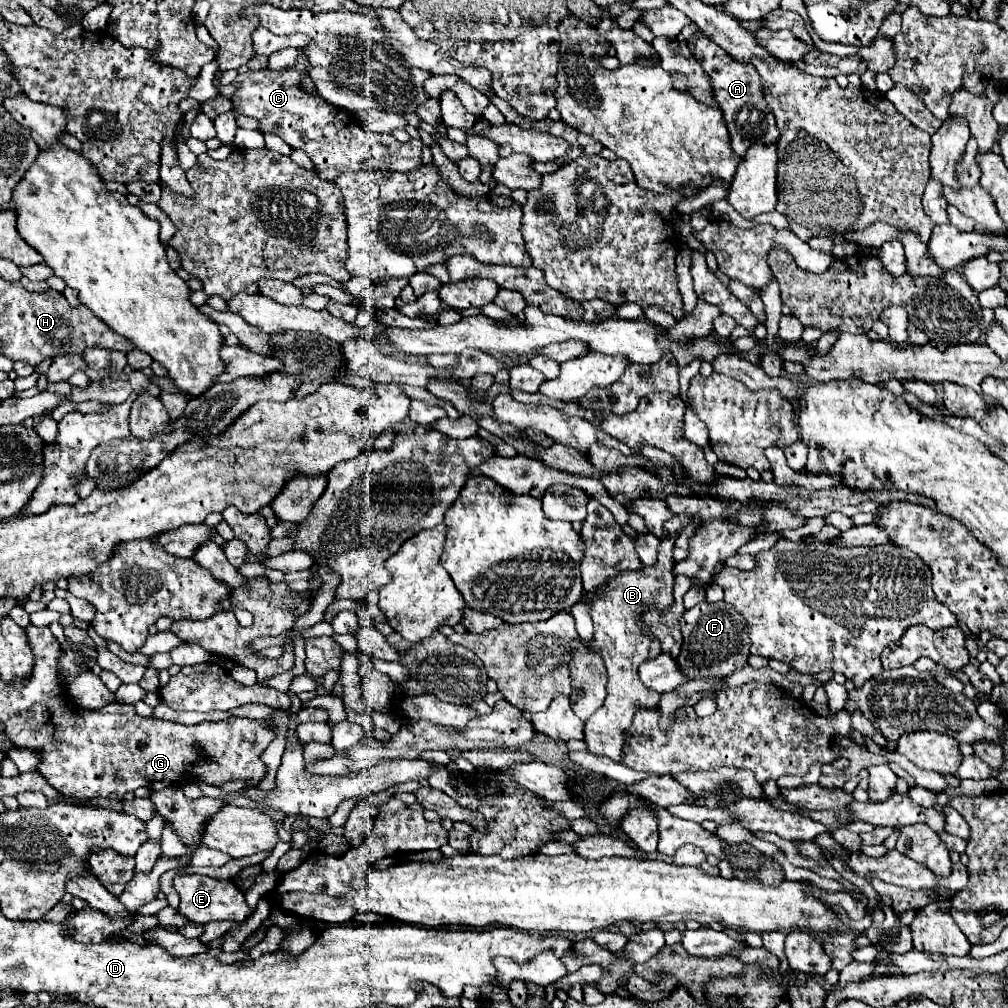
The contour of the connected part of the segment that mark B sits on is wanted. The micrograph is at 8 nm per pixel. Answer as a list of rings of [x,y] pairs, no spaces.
[[[682,512],[682,514],[674,514],[672,520],[664,522],[666,536],[660,538],[656,564],[642,566],[642,570],[636,570],[636,572],[624,572],[624,574],[612,576],[602,586],[598,586],[594,592],[584,594],[590,604],[590,616],[594,622],[594,638],[590,642],[590,648],[592,652],[602,656],[606,670],[608,670],[606,700],[584,724],[584,742],[588,744],[588,750],[592,754],[620,760],[622,746],[626,740],[626,730],[630,728],[632,716],[636,714],[636,710],[640,706],[648,706],[648,708],[658,706],[660,694],[640,684],[638,664],[662,652],[660,640],[654,634],[644,632],[638,626],[638,622],[644,620],[646,612],[652,612],[652,610],[664,612],[672,606],[672,586],[674,586],[672,548],[674,548],[678,530],[682,530],[690,520],[692,516],[688,512]]]

